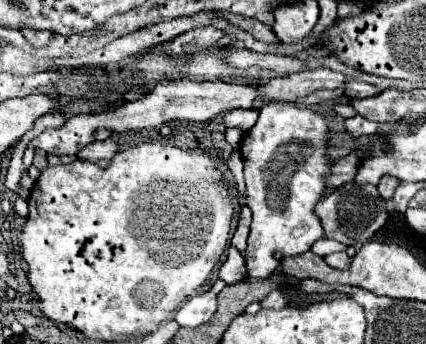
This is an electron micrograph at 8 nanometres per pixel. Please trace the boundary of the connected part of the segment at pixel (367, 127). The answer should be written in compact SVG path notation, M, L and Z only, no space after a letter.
M360 114L354 116L354 118L344 120L344 126L346 126L346 132L352 134L354 138L360 138L360 136L366 136L366 134L376 134L376 130L378 130L378 122L366 120Z

